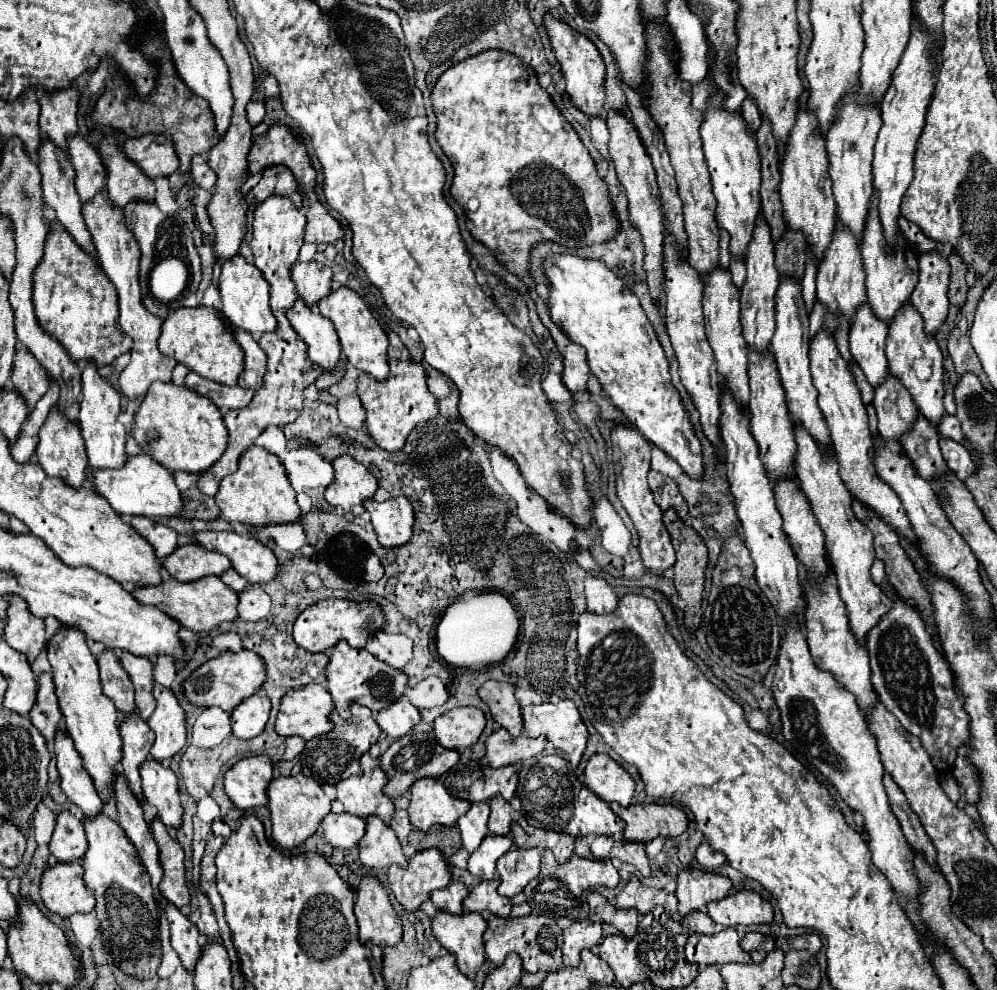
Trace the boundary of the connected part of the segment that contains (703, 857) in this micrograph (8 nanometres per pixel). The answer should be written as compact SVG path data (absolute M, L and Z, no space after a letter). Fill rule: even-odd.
M702 842L702 844L698 846L698 850L696 850L696 860L698 860L698 864L700 864L702 868L706 868L706 870L716 870L716 868L720 868L720 866L726 862L726 858L724 858L718 850L712 850L712 848L708 846L708 842Z

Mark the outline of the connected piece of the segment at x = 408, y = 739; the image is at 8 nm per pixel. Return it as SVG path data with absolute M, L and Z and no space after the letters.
M418 726L412 728L410 734L406 734L404 738L398 738L380 758L380 766L382 770L388 774L388 784L384 786L384 794L390 796L390 798L398 798L398 796L404 796L408 792L408 788L420 780L420 778L438 778L442 776L444 772L448 772L456 762L460 760L460 754L456 750L448 750L448 748L442 748L436 738L434 738L434 732L422 732L418 730Z

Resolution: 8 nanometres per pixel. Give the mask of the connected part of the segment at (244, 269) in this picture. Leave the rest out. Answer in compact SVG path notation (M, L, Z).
M236 254L234 258L228 258L220 264L218 292L220 292L220 302L222 302L220 314L236 328L250 332L252 336L260 336L264 332L276 330L276 318L270 310L270 286L266 278L260 274L260 270L256 270L254 264L246 262L244 256Z

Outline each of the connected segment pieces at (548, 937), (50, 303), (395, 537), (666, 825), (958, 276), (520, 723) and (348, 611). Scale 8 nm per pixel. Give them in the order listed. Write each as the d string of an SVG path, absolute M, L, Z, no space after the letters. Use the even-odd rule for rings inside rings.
M490 916L488 930L484 934L486 956L496 966L502 966L510 952L516 952L522 958L526 972L554 972L562 968L562 930L548 916L524 916L524 918L498 918Z
M54 226L44 246L44 258L34 272L34 312L42 330L54 336L74 362L94 362L98 368L112 364L132 348L130 338L118 328L118 296L114 284L72 236Z
M396 496L386 502L364 502L366 510L372 516L374 532L384 548L404 546L412 538L412 524L414 524L414 510L408 498Z
M610 804L610 808L626 822L624 838L628 842L650 842L658 836L676 838L688 828L684 810L668 804L632 804L628 808Z
M952 252L948 256L952 274L950 274L950 290L948 290L948 298L952 304L962 304L966 300L966 292L968 292L968 282L966 282L966 272L968 268L964 266L964 260Z
M486 680L478 688L478 694L488 704L492 718L496 722L502 728L506 728L512 736L520 736L522 728L524 728L524 720L522 720L522 710L514 696L514 690L516 690L514 684Z
M328 598L320 600L318 604L306 608L296 624L294 624L294 640L298 646L310 650L310 652L326 652L336 642L346 640L350 646L364 648L368 644L368 638L372 634L378 634L384 630L384 610L376 600L366 600L366 602L354 602L354 600L340 600L340 598Z

